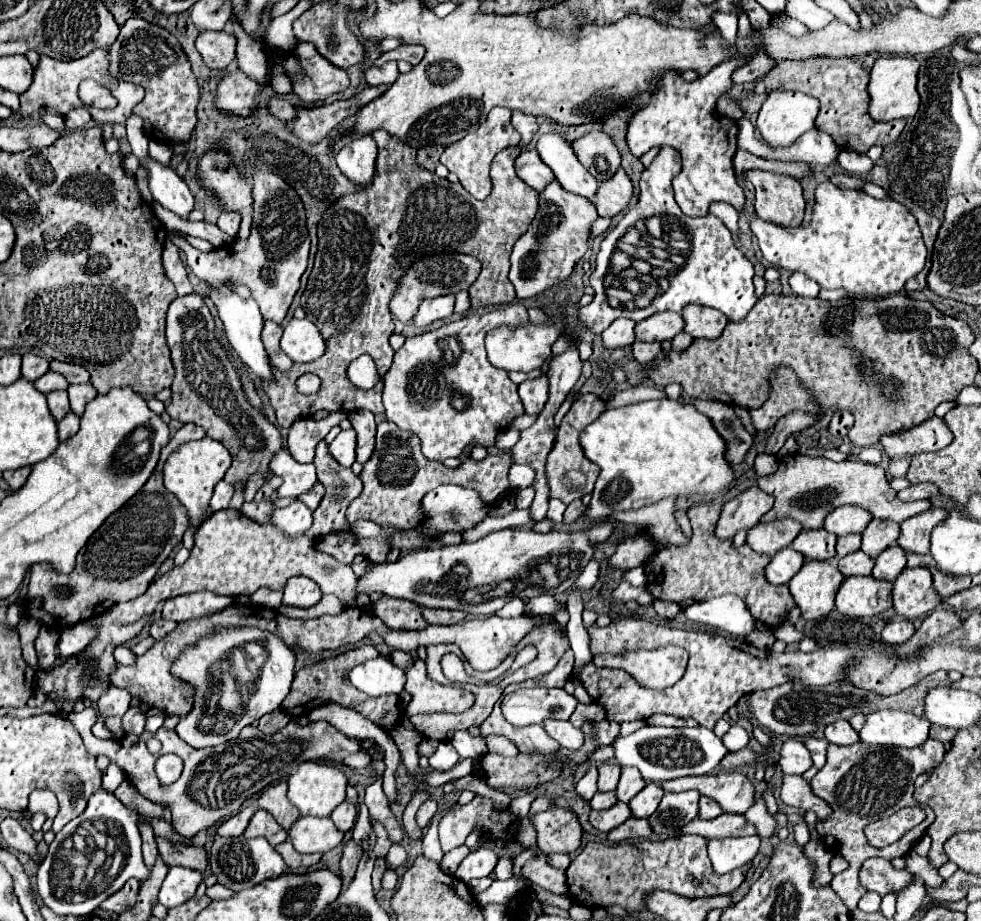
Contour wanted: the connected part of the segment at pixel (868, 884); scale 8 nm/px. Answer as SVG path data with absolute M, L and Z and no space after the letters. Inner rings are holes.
M869 858L859 870L859 882L867 890L875 890L881 896L885 896L887 892L899 892L901 888L909 886L911 880L913 874L893 868L893 864L885 858Z

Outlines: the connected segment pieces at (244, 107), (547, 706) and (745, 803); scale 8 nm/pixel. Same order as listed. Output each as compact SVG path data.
M235 70L231 74L225 74L223 80L219 82L217 90L217 108L247 116L255 110L255 94L261 90L257 82L247 78L241 70Z
M531 688L531 690L517 690L513 694L507 694L501 702L503 716L515 724L515 726L531 726L531 724L541 724L551 718L551 720L569 720L573 710L577 708L575 696L567 694L563 688Z
M741 772L705 774L705 776L685 776L667 780L661 784L665 792L685 792L697 790L701 796L713 798L723 812L745 814L747 808L755 804L753 784Z

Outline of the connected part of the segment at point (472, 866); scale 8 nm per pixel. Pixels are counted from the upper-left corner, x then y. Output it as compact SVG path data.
M480 848L470 853L457 868L455 878L469 882L473 878L483 878L489 876L497 864L497 855L493 850L487 848Z

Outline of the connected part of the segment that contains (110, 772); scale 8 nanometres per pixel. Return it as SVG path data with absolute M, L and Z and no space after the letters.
M111 762L102 774L101 787L108 792L113 793L125 779L125 772L123 772L117 764Z

